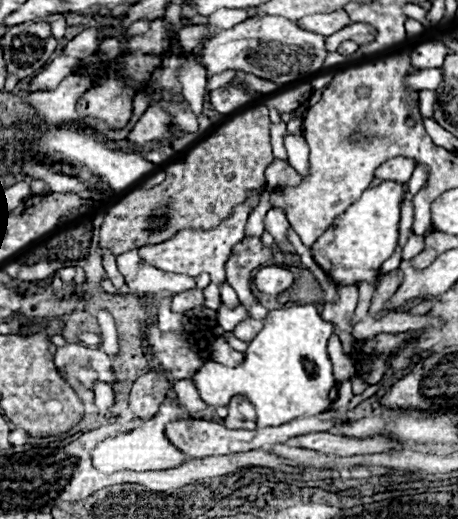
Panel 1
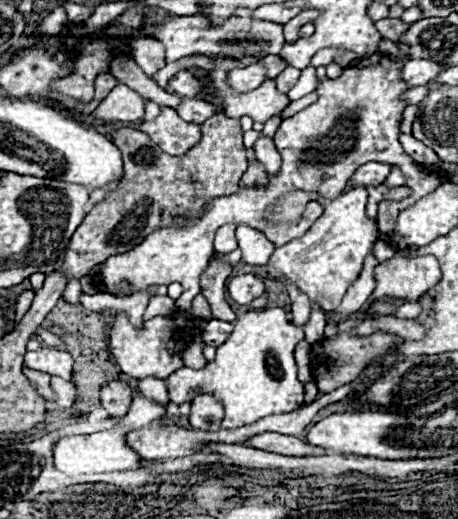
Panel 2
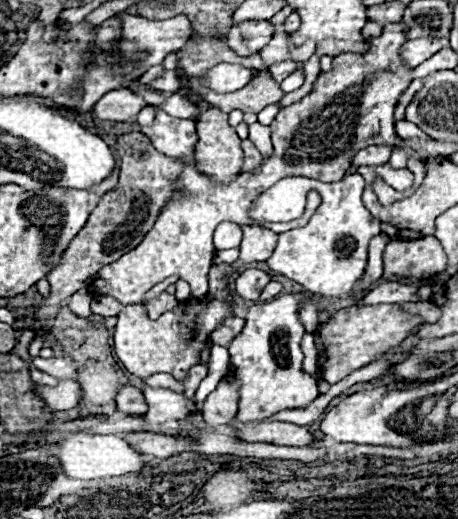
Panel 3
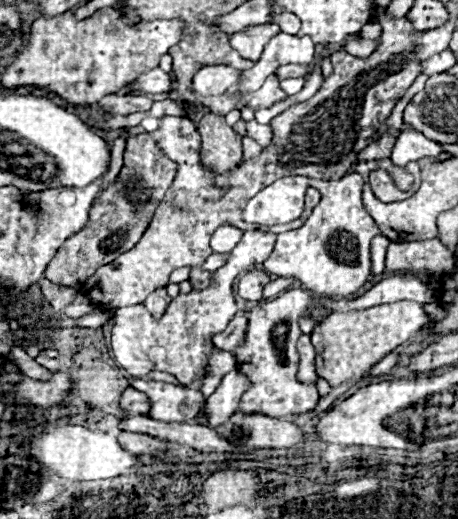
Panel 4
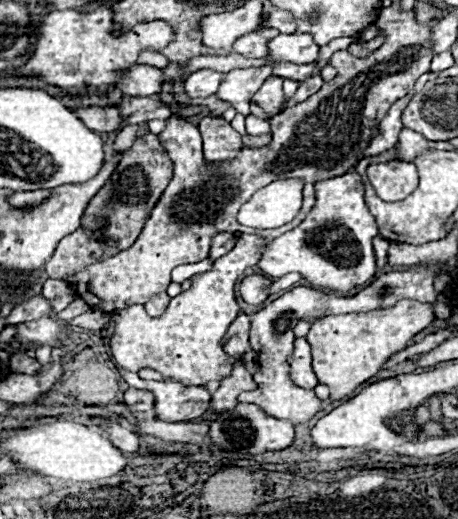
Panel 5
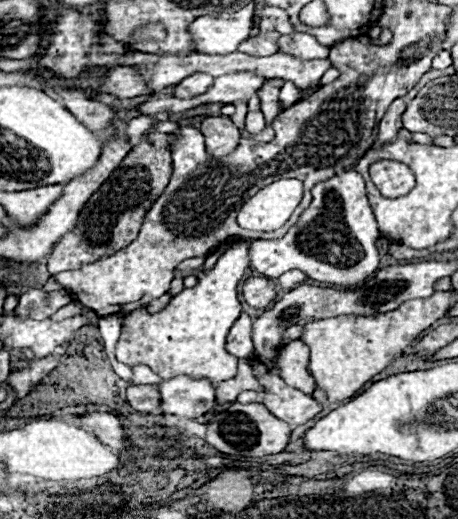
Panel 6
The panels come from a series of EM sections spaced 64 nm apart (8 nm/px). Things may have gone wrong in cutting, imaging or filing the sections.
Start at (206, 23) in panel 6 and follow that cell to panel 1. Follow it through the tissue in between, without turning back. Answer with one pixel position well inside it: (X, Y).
(333, 23)

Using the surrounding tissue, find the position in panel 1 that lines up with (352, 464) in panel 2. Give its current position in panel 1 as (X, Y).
(390, 461)

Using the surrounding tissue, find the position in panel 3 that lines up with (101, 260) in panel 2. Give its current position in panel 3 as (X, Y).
(104, 263)

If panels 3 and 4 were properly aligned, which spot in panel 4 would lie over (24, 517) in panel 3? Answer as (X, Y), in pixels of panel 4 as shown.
(24, 517)

